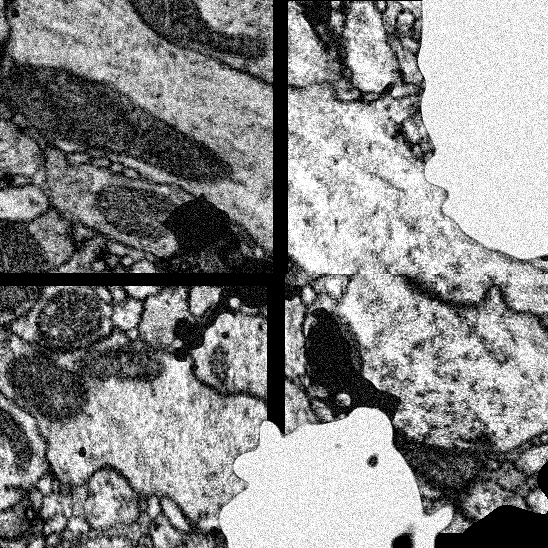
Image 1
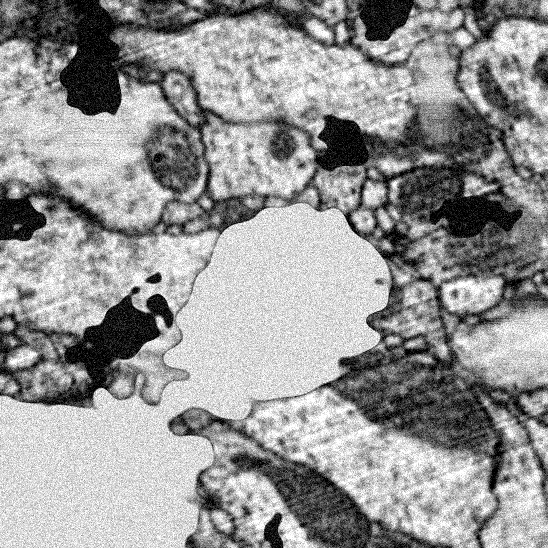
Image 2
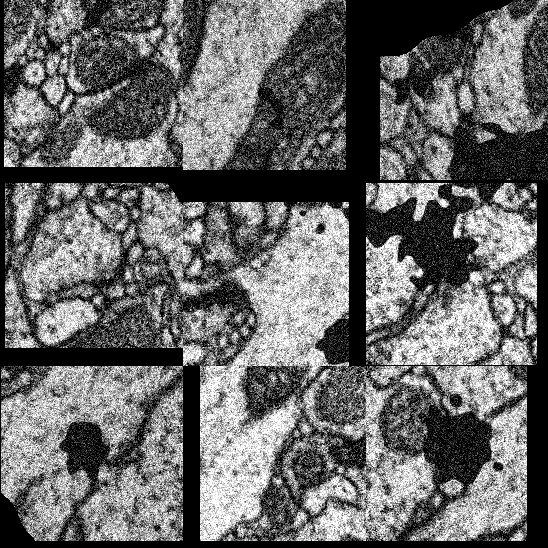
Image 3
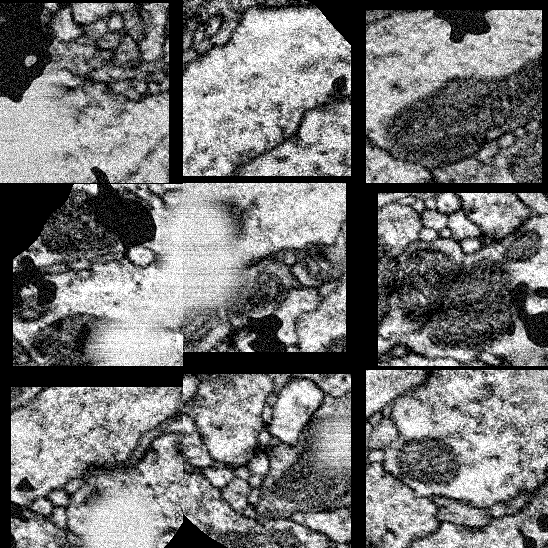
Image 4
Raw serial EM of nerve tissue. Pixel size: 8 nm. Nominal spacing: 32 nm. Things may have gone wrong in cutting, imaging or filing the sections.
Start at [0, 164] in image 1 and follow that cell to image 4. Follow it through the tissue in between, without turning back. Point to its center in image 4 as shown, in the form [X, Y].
[229, 414]

